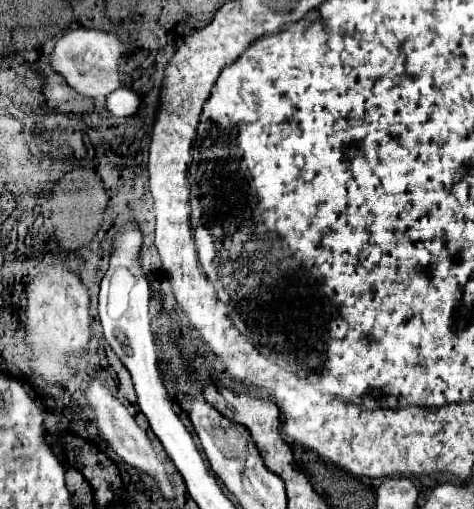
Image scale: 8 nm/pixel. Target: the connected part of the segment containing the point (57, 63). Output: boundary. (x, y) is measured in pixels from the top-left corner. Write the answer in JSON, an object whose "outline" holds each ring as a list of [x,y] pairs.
{"outline":[[[78,28],[78,30],[68,30],[54,42],[48,54],[48,64],[78,94],[88,98],[98,98],[98,96],[108,96],[110,92],[120,88],[118,58],[122,56],[124,50],[126,46],[116,38],[116,34]]]}

